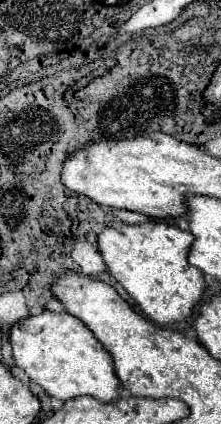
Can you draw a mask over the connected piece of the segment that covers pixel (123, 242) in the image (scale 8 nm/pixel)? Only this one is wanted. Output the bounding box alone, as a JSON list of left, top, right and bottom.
[99,221,205,325]

